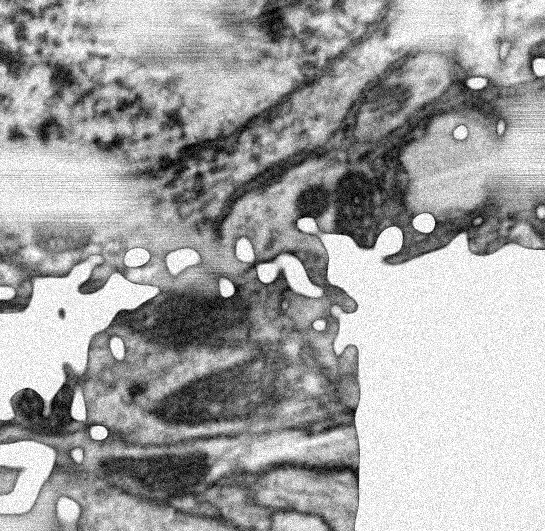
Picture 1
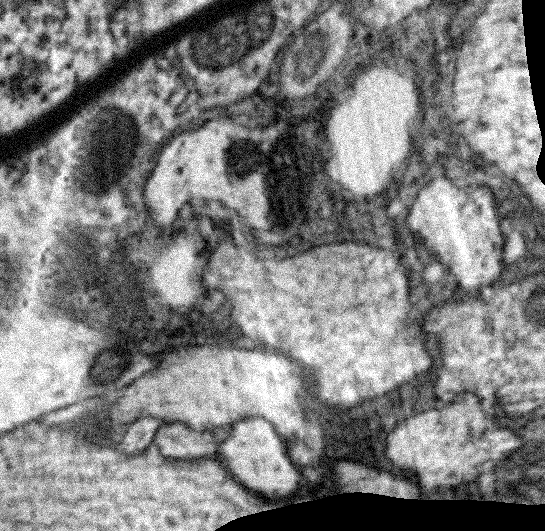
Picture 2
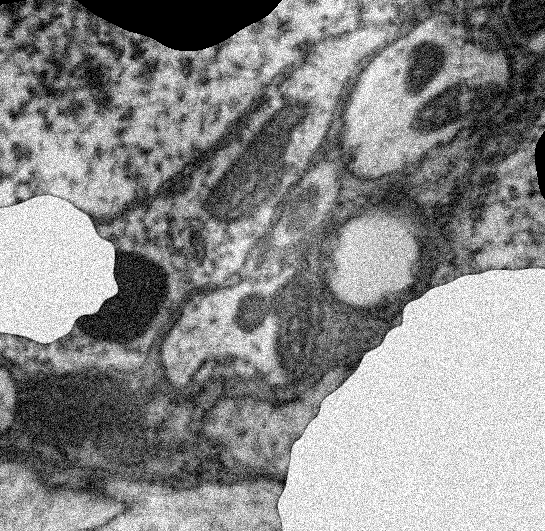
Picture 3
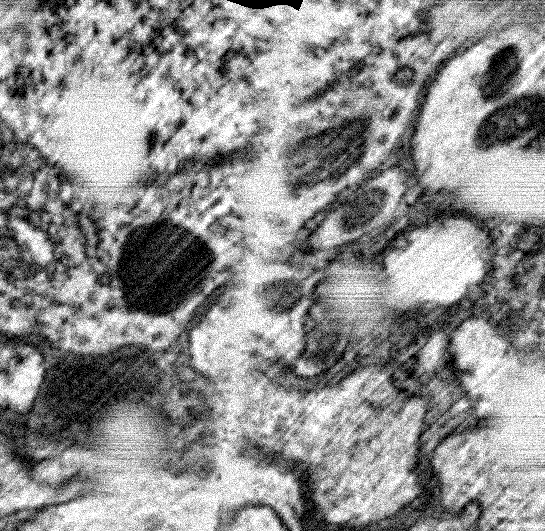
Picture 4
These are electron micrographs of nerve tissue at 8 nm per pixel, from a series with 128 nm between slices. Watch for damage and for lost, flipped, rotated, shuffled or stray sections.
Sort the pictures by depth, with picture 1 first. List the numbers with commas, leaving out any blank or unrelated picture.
1, 2, 3, 4

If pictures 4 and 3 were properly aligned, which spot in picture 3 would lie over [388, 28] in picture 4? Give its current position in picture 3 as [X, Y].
[289, 41]

